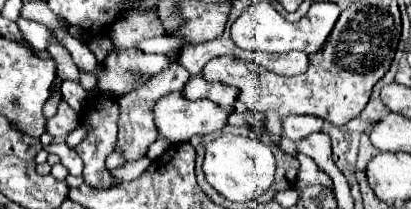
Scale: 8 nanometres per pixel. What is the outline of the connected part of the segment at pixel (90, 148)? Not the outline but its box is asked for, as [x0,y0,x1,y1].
[76,95,119,190]

